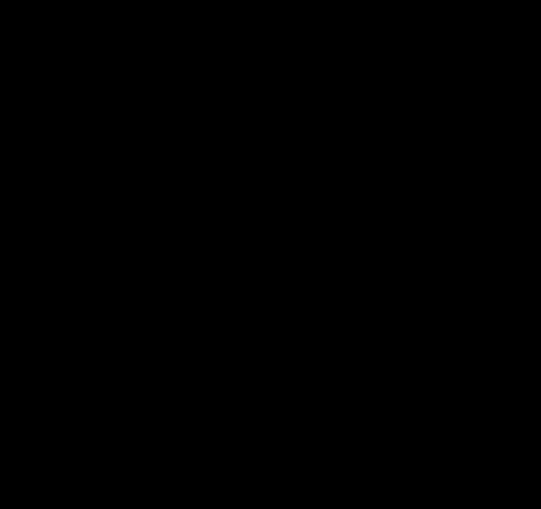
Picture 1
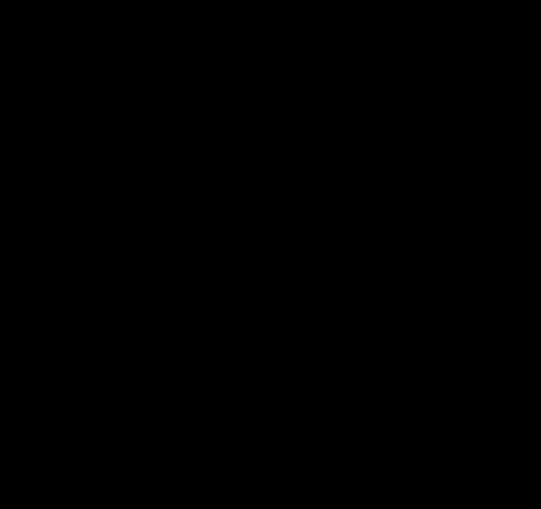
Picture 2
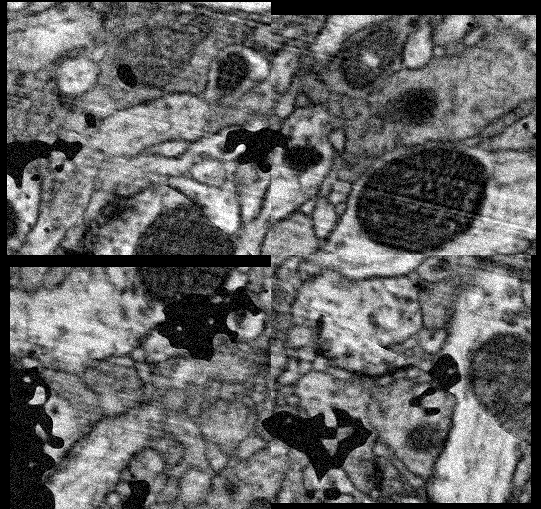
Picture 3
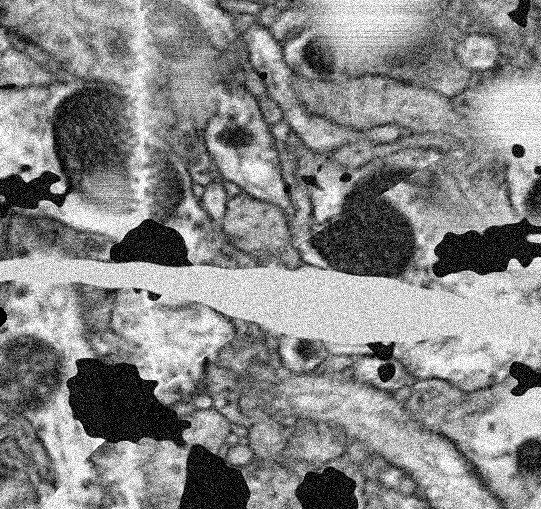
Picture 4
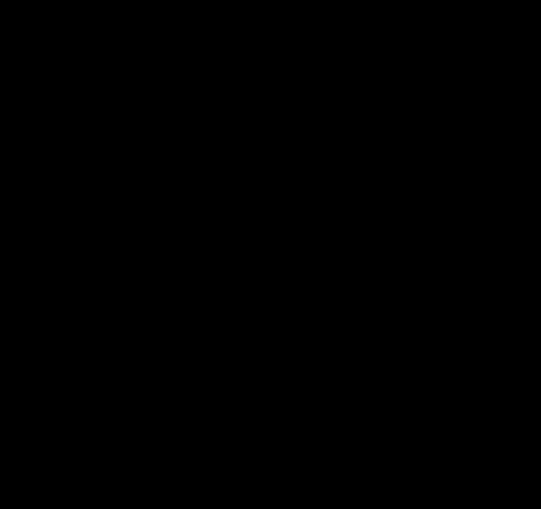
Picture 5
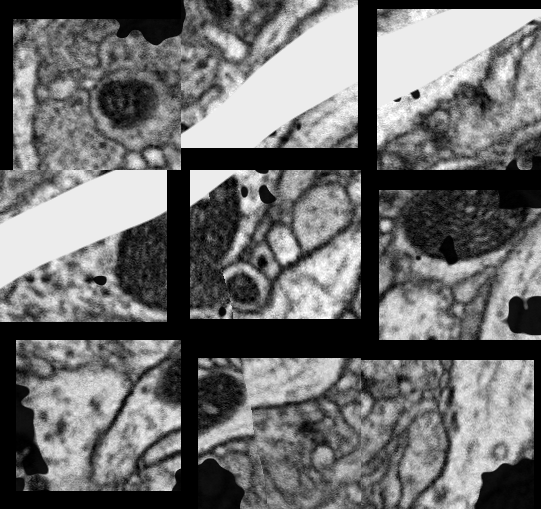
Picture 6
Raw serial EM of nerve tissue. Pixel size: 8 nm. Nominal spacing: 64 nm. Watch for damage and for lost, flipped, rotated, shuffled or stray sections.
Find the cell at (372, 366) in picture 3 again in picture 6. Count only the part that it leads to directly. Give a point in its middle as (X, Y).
(410, 321)

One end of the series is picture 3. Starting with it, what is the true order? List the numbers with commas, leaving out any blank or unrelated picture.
3, 4, 6

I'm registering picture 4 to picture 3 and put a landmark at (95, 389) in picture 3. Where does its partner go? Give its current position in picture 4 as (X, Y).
(451, 408)

